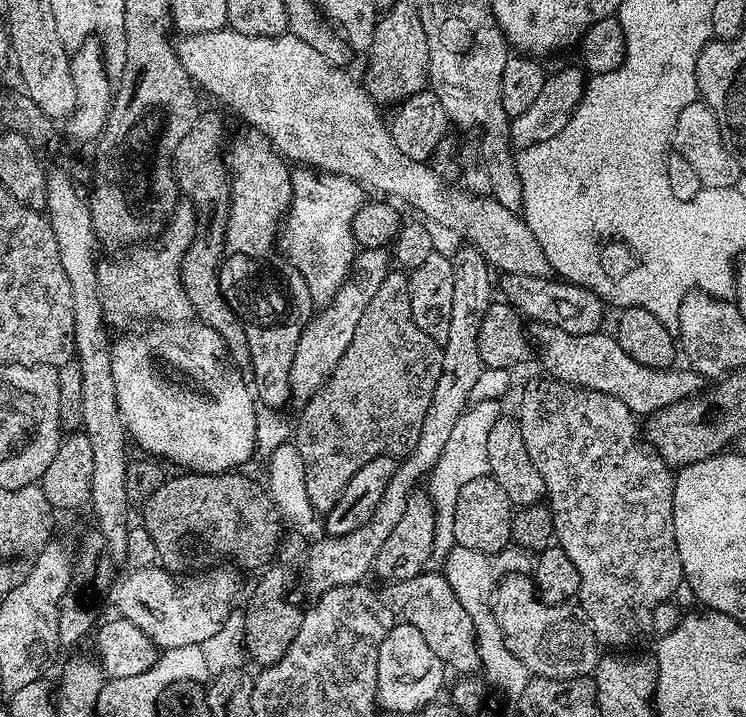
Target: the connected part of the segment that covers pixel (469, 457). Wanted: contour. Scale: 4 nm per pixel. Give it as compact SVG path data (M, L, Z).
M489 397L478 403L471 403L461 414L450 433L447 448L432 468L426 482L426 491L435 507L435 536L432 557L435 561L443 561L454 547L454 510L457 509L457 498L467 482L490 474L487 457L487 439L498 418L504 414L503 401L497 397Z

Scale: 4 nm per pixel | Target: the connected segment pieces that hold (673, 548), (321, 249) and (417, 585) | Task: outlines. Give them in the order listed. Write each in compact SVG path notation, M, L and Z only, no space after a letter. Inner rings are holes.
M543 378L537 384L532 384L524 392L524 401L520 404L518 419L522 426L522 438L526 438L526 450L530 453L530 462L538 474L542 474L542 482L546 493L547 507L552 509L552 531L555 543L566 554L570 554L570 562L578 566L580 575L580 595L578 606L586 614L590 626L594 630L596 640L601 646L611 646L620 650L623 644L632 644L643 636L653 635L654 610L659 604L669 603L675 597L680 584L685 583L684 571L682 570L682 558L678 554L678 542L674 538L674 486L676 478L673 469L643 439L642 428L637 417L625 406L621 400L610 394L591 392L588 388L562 384L559 380Z
M296 166L291 169L292 201L278 228L278 248L285 261L300 271L313 301L317 305L327 305L329 300L342 286L342 282L352 271L352 261L356 259L358 245L352 233L354 214L366 202L366 192L361 185L349 176L335 176L332 172L322 172L307 166Z
M425 570L419 576L406 578L402 582L388 582L383 585L384 601L403 623L418 626L422 638L426 638L430 650L456 674L476 674L481 671L480 647L476 641L474 622L470 614L458 602L458 594L450 590L450 582L439 572Z

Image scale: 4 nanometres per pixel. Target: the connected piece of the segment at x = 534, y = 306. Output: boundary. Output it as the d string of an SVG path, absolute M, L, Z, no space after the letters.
M503 273L498 280L498 292L521 316L538 324L549 324L566 330L566 334L594 334L601 331L605 301L597 292L570 284L560 278Z

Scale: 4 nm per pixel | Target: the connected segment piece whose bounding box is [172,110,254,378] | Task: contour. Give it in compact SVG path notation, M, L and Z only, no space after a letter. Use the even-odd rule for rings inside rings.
M201 111L200 117L190 126L190 134L178 142L178 146L172 155L172 170L176 173L176 187L181 193L188 192L188 196L193 200L193 205L200 204L204 212L212 212L212 221L204 229L197 231L192 237L192 244L189 245L184 255L184 260L180 263L180 278L184 281L184 289L192 303L192 311L195 319L199 323L210 326L224 340L224 347L228 350L231 363L237 372L245 378L251 378L254 374L254 366L250 362L250 346L246 342L246 330L243 322L236 317L234 310L226 302L224 291L220 285L220 266L226 256L226 245L224 242L224 229L228 218L228 170L222 149L226 144L224 136L224 120L216 112Z

